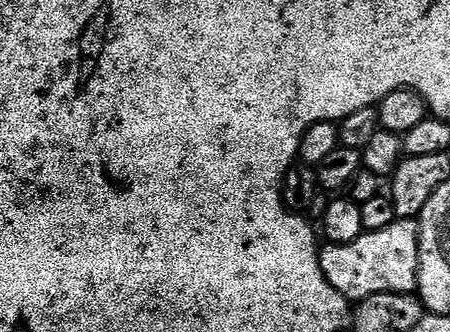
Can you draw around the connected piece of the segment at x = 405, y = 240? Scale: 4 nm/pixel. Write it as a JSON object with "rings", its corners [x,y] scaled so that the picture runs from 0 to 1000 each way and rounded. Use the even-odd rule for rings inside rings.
{"rings":[[[884,660],[860,678],[860,690],[816,696],[771,738],[733,732],[711,747],[718,834],[762,895],[800,907],[833,883],[887,883],[904,889],[924,880],[927,813],[931,810],[931,702],[918,660]]]}

